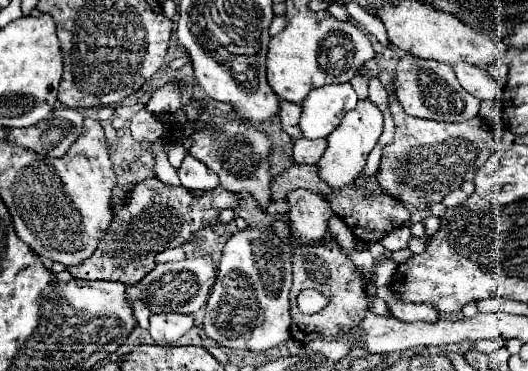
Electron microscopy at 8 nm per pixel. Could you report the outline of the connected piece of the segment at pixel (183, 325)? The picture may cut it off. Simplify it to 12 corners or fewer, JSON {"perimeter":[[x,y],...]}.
{"perimeter":[[151,315],[157,345],[171,345],[193,327],[191,315]]}

